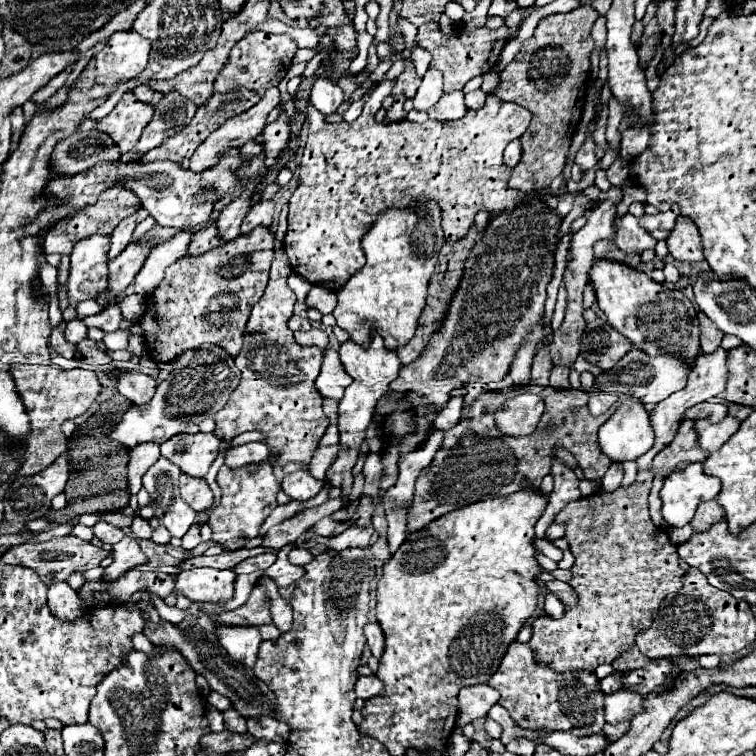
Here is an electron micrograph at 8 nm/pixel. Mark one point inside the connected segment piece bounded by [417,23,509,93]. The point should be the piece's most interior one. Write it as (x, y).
(461, 56)

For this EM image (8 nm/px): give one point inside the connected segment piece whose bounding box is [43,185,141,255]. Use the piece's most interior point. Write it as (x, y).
(115, 203)

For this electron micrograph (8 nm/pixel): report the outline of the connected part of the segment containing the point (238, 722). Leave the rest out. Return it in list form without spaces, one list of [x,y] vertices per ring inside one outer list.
[[[235,709],[223,711],[223,719],[225,719],[225,729],[227,729],[227,731],[233,731],[233,733],[247,733],[245,717],[241,717]]]

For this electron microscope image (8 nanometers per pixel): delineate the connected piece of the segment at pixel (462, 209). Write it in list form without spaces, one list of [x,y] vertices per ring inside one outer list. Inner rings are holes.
[[[489,95],[483,109],[467,111],[465,117],[451,123],[431,121],[431,127],[375,127],[375,113],[375,97],[365,101],[361,117],[353,123],[325,123],[325,117],[317,113],[315,107],[307,107],[309,137],[303,149],[299,185],[289,201],[289,229],[283,247],[287,249],[289,263],[297,275],[331,291],[339,291],[345,281],[365,265],[361,239],[387,209],[419,209],[427,201],[435,201],[441,209],[445,241],[455,243],[467,235],[479,211],[497,217],[505,211],[513,211],[519,203],[529,203],[533,199],[533,193],[523,193],[507,185],[513,169],[503,163],[503,147],[513,139],[519,139],[531,123],[531,113],[525,107]]]

